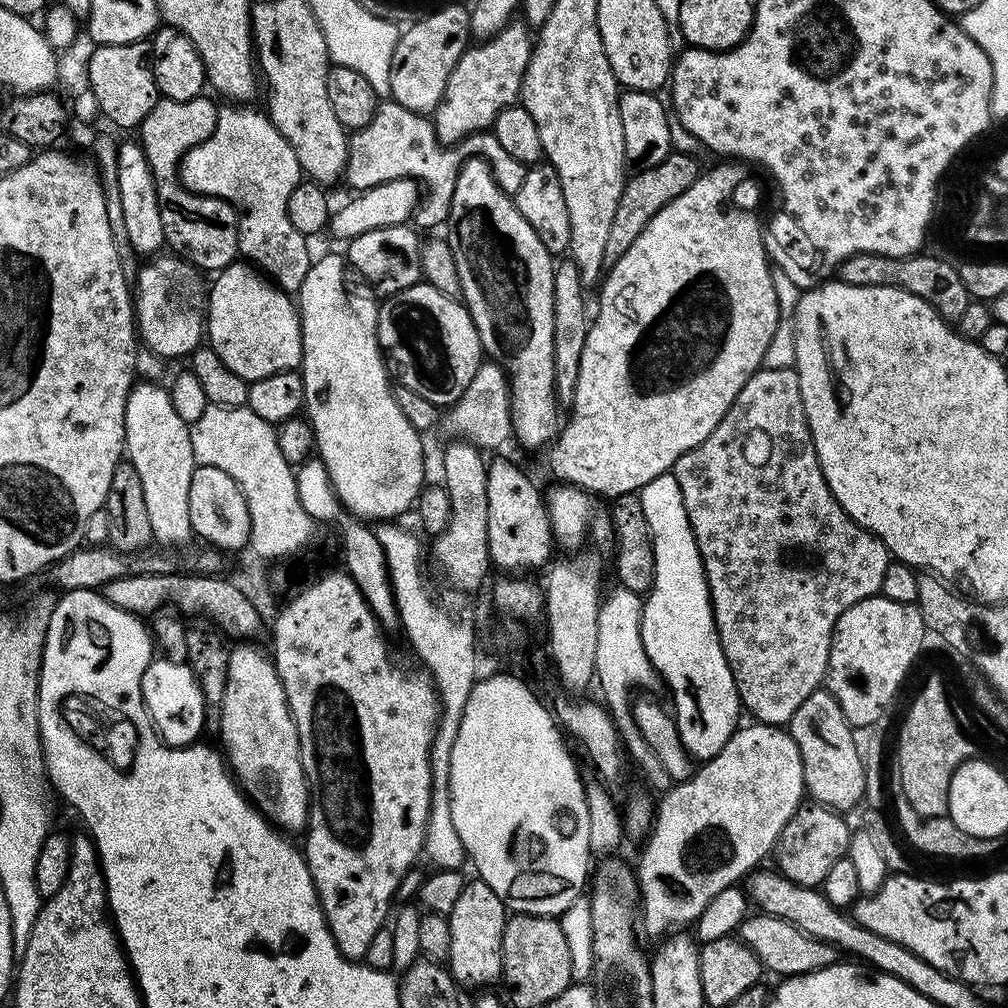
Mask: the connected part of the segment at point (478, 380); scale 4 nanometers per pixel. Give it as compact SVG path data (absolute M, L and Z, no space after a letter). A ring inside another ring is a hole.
M491 362L481 363L474 374L470 386L462 394L462 398L447 409L448 417L443 417L442 424L448 427L452 438L474 444L481 450L500 448L507 440L513 439L512 419L510 418L510 394L508 378L504 369Z

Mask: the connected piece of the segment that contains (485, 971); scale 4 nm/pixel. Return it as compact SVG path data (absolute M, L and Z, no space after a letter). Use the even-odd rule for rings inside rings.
M472 878L467 881L462 890L462 894L458 894L458 902L454 902L454 910L448 913L446 917L448 925L450 926L450 954L446 961L446 967L449 972L452 973L453 980L461 989L467 990L467 988L480 988L476 990L484 990L487 984L492 984L501 979L504 970L504 959L502 958L502 934L504 933L504 921L506 919L506 909L502 898L498 898L498 894L494 894L494 890L490 890L490 886L486 886L486 882L479 878Z

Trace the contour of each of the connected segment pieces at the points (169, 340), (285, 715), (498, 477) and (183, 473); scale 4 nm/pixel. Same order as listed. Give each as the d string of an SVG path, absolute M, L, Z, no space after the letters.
M175 254L164 255L141 263L136 274L134 307L138 336L143 347L158 357L188 358L201 347L206 336L206 280L196 265Z
M240 642L235 645L236 649L228 652L226 694L222 694L218 709L220 736L224 739L222 752L240 791L256 805L269 824L288 834L303 833L308 822L308 780L302 770L296 724L273 657L258 645L256 642Z
M496 460L488 464L486 474L486 538L488 539L488 558L504 574L528 574L531 568L543 569L553 559L554 537L548 505L543 491L536 489L536 484L512 460Z
M140 382L128 395L124 451L127 463L138 470L138 479L142 481L155 543L172 546L168 544L193 539L194 536L190 526L190 478L194 478L198 465L190 442L190 425L174 410L169 389L160 386L156 382Z

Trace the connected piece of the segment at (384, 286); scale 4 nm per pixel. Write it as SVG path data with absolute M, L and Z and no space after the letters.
M407 223L358 234L354 239L347 241L347 263L351 267L353 264L381 292L381 297L395 296L397 292L421 283L420 249L422 240L419 240L416 235L418 235L417 229Z

